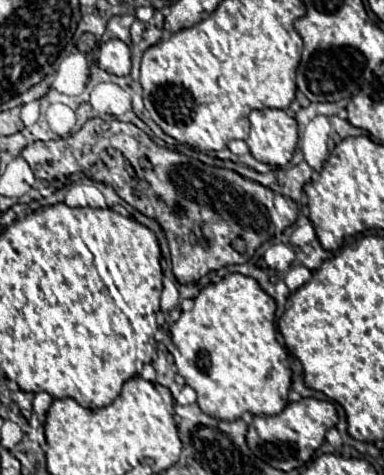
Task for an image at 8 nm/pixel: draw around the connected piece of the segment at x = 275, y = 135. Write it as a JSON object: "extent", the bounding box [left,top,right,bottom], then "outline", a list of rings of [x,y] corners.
{"extent":[246,109,298,167],"outline":[[[260,109],[250,113],[250,125],[246,139],[250,153],[272,167],[288,165],[298,141],[296,119],[284,109]]]}

